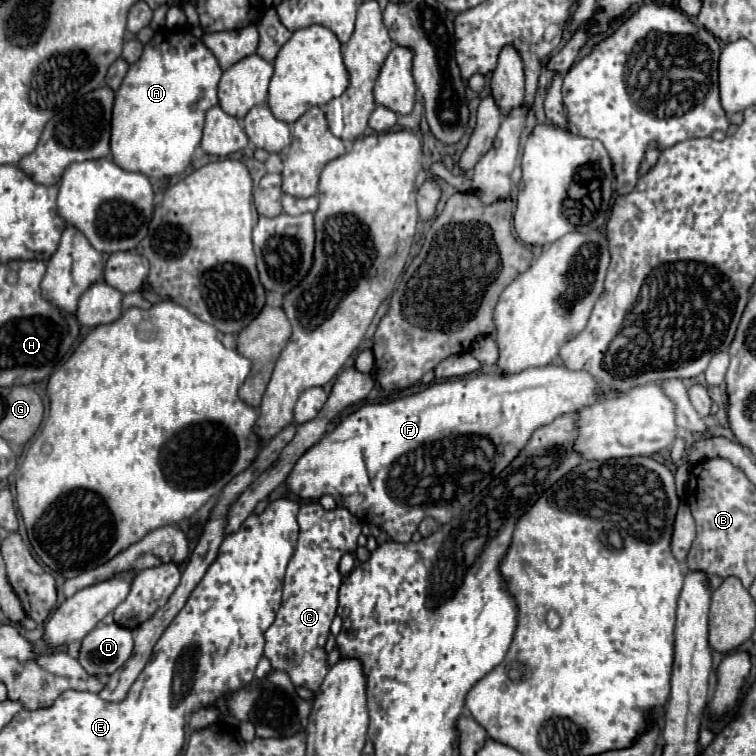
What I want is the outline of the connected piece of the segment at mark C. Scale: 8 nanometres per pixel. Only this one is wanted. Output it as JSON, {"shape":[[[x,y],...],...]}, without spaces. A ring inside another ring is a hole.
{"shape":[[[306,503],[298,513],[300,537],[294,557],[288,563],[284,579],[282,607],[276,613],[274,623],[264,633],[266,651],[272,667],[286,671],[294,685],[318,691],[324,675],[328,673],[328,653],[324,649],[332,619],[338,607],[338,589],[342,585],[342,575],[338,563],[344,553],[356,551],[356,539],[360,535],[360,521],[344,507],[326,511],[320,503]]]}

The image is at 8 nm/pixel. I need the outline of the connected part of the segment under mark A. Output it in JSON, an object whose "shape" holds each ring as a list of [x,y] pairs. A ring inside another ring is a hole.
{"shape":[[[160,29],[154,39],[144,47],[142,57],[130,65],[114,101],[112,113],[112,159],[124,171],[136,171],[146,177],[162,179],[180,175],[192,161],[194,149],[202,139],[204,115],[210,107],[218,105],[216,87],[220,81],[222,69],[216,63],[216,57],[196,39],[188,29]]]}

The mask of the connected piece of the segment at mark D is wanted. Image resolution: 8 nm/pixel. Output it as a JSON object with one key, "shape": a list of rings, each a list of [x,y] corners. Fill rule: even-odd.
{"shape":[[[100,623],[82,639],[78,661],[88,675],[108,677],[130,659],[132,649],[134,641],[128,629]]]}

